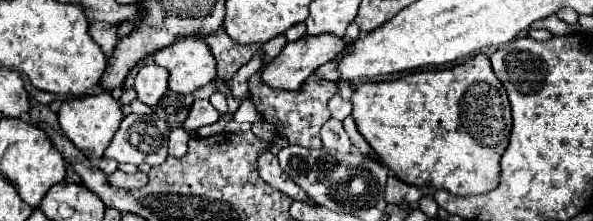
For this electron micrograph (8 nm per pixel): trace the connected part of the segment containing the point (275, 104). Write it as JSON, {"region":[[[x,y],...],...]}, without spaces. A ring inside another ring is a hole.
{"region":[[[256,72],[250,80],[248,80],[248,88],[252,94],[252,102],[256,104],[258,112],[264,116],[266,122],[272,122],[278,130],[278,134],[286,136],[290,140],[290,144],[298,144],[304,146],[308,150],[316,150],[322,148],[322,140],[320,140],[320,128],[322,124],[326,124],[330,120],[330,110],[328,110],[328,100],[336,94],[336,88],[332,88],[332,82],[320,82],[320,80],[312,80],[312,88],[302,88],[298,92],[286,92],[286,90],[274,90],[270,86],[266,86],[260,80],[260,72]]]}

